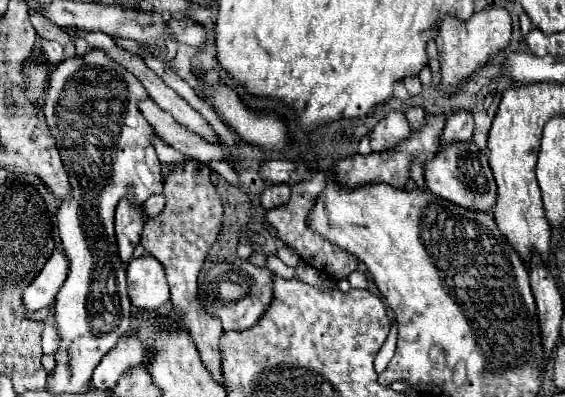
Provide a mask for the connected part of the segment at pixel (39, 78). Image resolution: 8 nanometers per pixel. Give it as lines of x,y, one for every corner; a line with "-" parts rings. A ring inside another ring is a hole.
30,60
24,68
24,72
28,74
30,78
30,86
28,86
28,94
38,100
38,96
44,94
44,84
46,84
46,78
50,74
50,70
54,68
54,64
36,64
34,60

